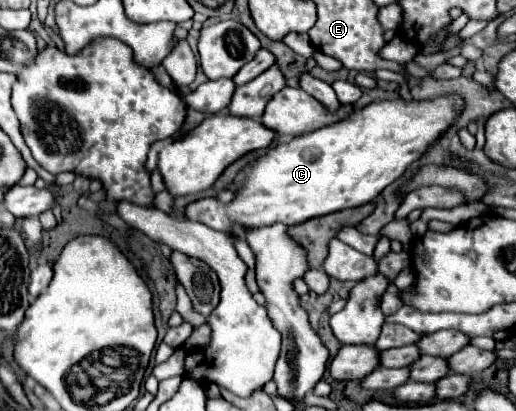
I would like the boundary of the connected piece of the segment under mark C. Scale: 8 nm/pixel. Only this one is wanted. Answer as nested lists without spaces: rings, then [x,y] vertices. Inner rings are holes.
[[[446,94],[446,96],[432,98],[432,100],[406,102],[398,98],[398,100],[372,102],[330,126],[322,126],[314,132],[296,136],[292,142],[280,144],[278,148],[270,150],[266,156],[258,158],[248,170],[242,172],[244,180],[236,184],[234,198],[228,204],[222,204],[216,198],[204,198],[204,200],[188,204],[186,216],[214,230],[232,234],[234,226],[258,228],[258,226],[270,226],[276,222],[294,226],[314,216],[330,214],[334,210],[356,208],[356,206],[368,204],[386,186],[396,182],[408,170],[412,162],[420,160],[426,154],[426,150],[458,120],[464,108],[466,108],[466,102],[460,94]]]

